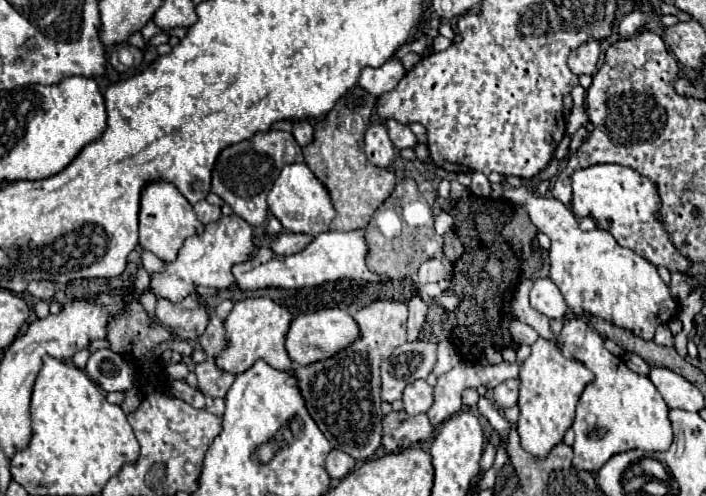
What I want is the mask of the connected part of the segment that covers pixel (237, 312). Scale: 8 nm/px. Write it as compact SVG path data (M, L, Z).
M243 299L237 301L235 307L231 309L229 317L223 321L225 325L225 349L215 357L215 365L221 371L233 373L233 375L241 375L243 371L247 371L255 361L263 359L265 363L269 363L273 369L277 371L291 371L293 363L285 351L285 333L289 329L291 323L291 313L287 309L283 309L281 305L273 303L271 299Z

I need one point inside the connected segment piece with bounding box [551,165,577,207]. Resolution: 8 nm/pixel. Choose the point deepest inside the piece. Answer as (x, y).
(561, 190)

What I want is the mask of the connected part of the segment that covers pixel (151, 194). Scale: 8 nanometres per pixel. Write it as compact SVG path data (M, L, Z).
M159 181L149 183L141 195L141 211L139 211L139 247L157 255L163 263L171 263L177 259L177 251L183 241L191 235L203 233L203 225L197 221L191 203L173 187L171 183Z

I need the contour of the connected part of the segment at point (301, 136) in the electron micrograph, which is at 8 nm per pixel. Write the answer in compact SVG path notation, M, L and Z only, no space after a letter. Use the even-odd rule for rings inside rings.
M297 121L295 123L293 137L299 143L299 147L307 147L309 143L313 143L313 135L315 135L315 129L313 129L313 125L309 121Z

